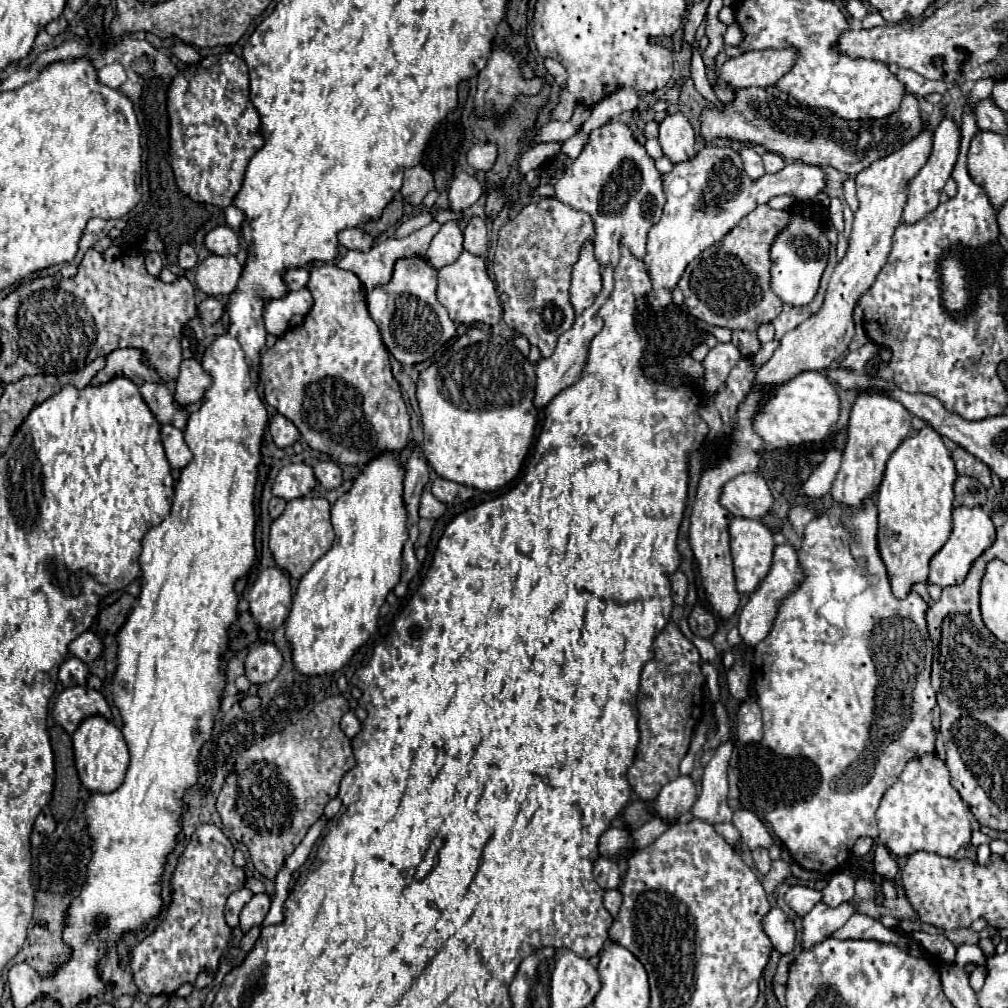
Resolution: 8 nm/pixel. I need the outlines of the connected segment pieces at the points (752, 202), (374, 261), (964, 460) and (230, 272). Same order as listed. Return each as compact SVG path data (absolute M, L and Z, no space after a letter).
M705 147L685 163L677 163L671 173L663 177L663 189L667 203L661 219L651 227L647 239L645 267L649 271L653 291L649 305L661 311L671 303L669 289L673 289L683 275L687 263L699 257L707 247L721 241L743 217L747 217L757 205L767 203L775 195L793 195L801 203L811 203L819 193L825 191L827 175L821 167L791 163L775 175L765 175L759 183L753 183L737 151L731 147Z
M433 221L433 223L425 225L425 227L421 227L419 231L407 235L405 239L387 239L383 243L373 245L369 251L347 251L345 257L341 257L337 265L339 265L339 269L347 269L347 271L355 273L359 277L359 281L363 281L363 285L367 289L383 285L383 283L387 283L391 279L393 265L395 265L397 259L401 259L401 257L425 257L425 251L429 249L429 243L435 237L435 233L439 231L439 227L441 225Z
M957 447L951 453L951 459L955 461L955 469L959 475L969 475L979 479L985 487L991 487L991 471L987 465L983 465L977 457L973 457L971 453L967 453L963 447Z
M211 255L197 265L195 281L205 295L231 295L237 289L241 273L243 267L235 255Z

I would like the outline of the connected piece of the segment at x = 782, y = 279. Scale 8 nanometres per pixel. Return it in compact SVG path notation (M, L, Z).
M797 217L789 227L785 227L773 247L771 247L771 287L775 295L793 307L805 307L809 305L817 291L819 291L819 279L827 267L827 255L829 255L829 241L825 231L815 225L813 221Z

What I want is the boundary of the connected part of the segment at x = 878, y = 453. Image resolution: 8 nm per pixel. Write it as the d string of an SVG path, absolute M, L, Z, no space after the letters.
M859 393L849 413L847 445L841 459L841 469L831 489L833 499L843 505L861 507L863 499L879 487L889 455L899 447L899 443L909 435L909 431L911 413L907 413L907 409L899 401L881 393Z

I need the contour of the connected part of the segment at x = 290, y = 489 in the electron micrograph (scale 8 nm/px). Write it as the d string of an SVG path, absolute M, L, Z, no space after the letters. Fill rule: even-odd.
M291 463L291 465L285 465L279 471L271 493L275 497L291 501L291 499L305 497L315 487L315 483L317 483L317 479L315 479L313 469L309 465L305 465L305 463Z

